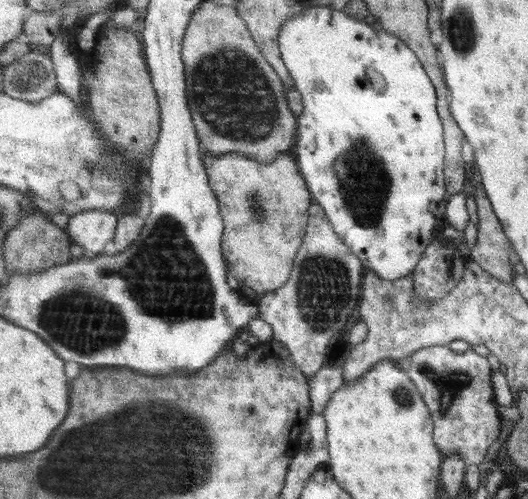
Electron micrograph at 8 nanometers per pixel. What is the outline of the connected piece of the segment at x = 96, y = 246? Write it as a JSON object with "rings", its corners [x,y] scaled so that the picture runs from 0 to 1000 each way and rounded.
{"rings":[[[161,423],[133,435],[123,459],[142,497],[153,489],[153,497],[161,493],[165,501],[188,509],[199,501],[203,485],[220,475],[225,435],[214,423]]]}

